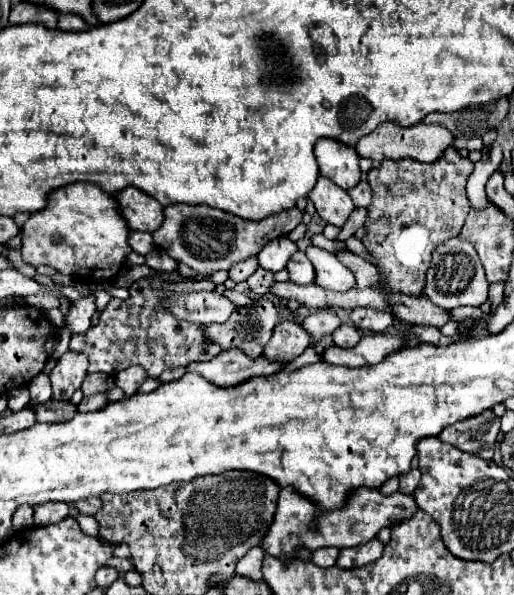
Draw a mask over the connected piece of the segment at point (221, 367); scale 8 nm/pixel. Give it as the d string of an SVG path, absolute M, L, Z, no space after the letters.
M229 348L227 352L221 352L207 362L195 362L193 370L215 386L237 386L243 384L243 380L251 380L257 376L273 376L281 372L283 366L285 364L271 364L271 360L267 360L265 356L259 356L259 360L251 360L249 356L243 356L239 348Z

